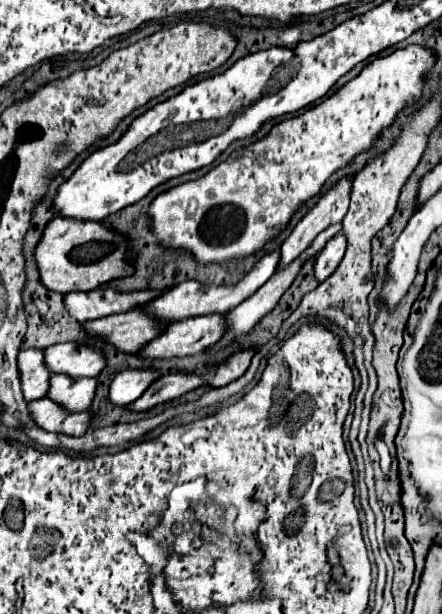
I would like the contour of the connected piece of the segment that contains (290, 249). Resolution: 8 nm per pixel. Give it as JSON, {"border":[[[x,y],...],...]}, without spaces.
{"border":[[[342,180],[338,182],[328,194],[324,194],[318,204],[296,224],[292,234],[286,238],[286,242],[280,248],[280,262],[278,270],[286,268],[292,264],[312,242],[314,236],[324,232],[330,224],[342,222],[342,218],[348,212],[348,202],[350,202],[350,190],[352,182]]]}

